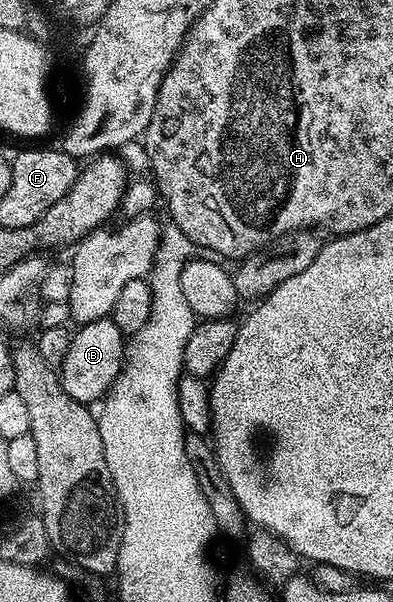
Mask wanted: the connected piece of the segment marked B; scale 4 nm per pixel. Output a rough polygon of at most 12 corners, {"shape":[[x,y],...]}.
{"shape":[[112,317],[76,329],[59,368],[71,400],[100,403],[127,338]]}

